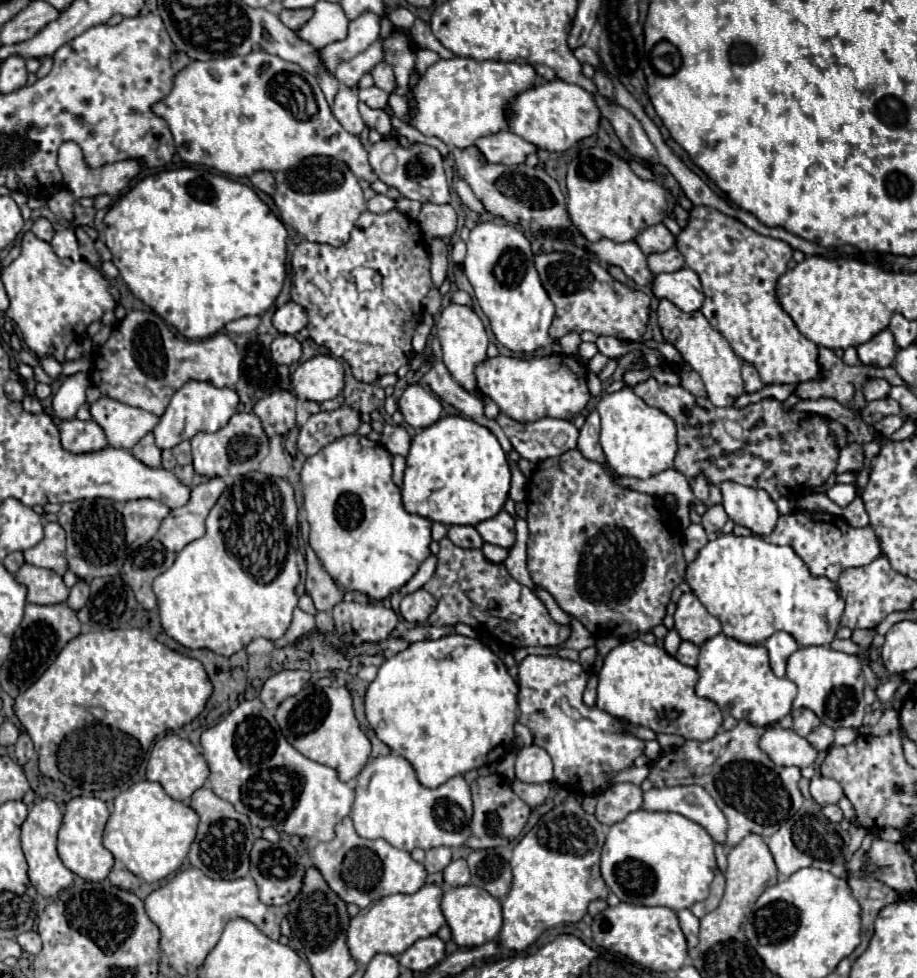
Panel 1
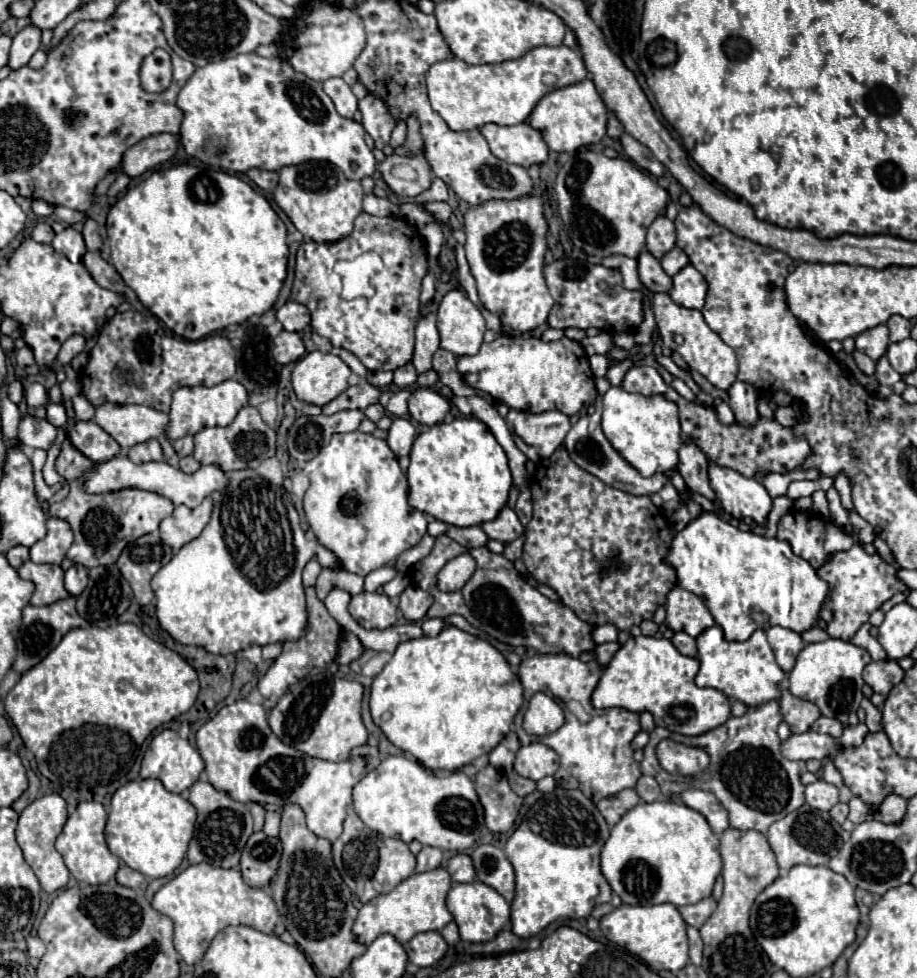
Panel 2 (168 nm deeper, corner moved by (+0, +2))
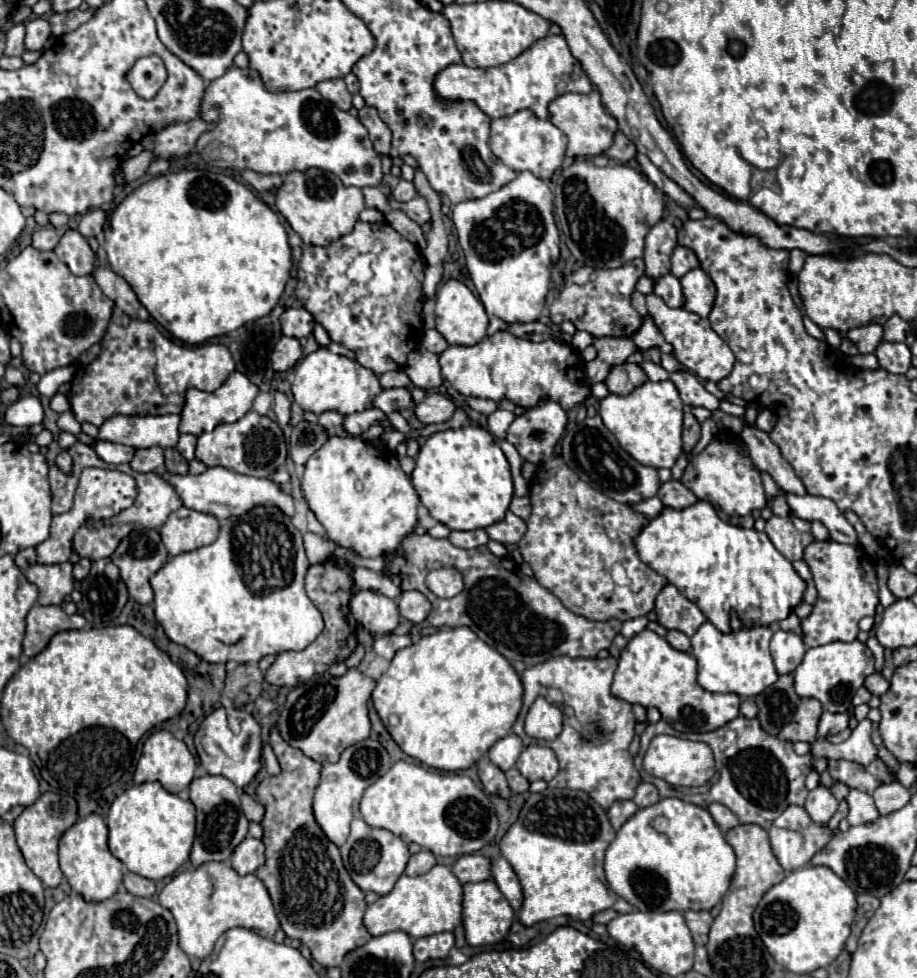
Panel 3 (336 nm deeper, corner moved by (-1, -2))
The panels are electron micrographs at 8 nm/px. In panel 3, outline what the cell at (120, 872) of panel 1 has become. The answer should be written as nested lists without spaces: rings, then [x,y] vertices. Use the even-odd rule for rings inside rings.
[[[126,872],[124,874],[124,888],[130,892],[130,894],[134,894],[134,896],[152,896],[154,894],[154,890],[156,890],[156,886],[154,886],[154,882],[152,880],[148,880],[148,878],[142,878],[142,876],[138,876],[138,874],[132,874],[132,872]]]

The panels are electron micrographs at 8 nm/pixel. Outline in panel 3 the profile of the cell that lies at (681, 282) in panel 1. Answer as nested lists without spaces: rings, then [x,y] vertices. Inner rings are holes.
[[[694,268],[680,278],[684,296],[686,296],[684,308],[702,318],[706,318],[710,314],[710,310],[714,306],[714,298],[716,298],[716,286],[714,286],[712,278],[706,274],[706,284],[704,284],[704,274],[706,272],[702,268]]]

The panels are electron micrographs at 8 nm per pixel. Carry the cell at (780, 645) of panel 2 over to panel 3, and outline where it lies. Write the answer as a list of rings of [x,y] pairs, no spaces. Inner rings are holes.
[[[778,628],[770,640],[770,652],[772,652],[776,672],[788,674],[788,672],[794,672],[796,666],[802,662],[806,644],[798,634]]]

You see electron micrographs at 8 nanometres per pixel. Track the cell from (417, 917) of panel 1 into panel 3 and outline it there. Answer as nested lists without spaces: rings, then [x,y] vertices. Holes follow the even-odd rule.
[[[436,864],[420,876],[400,876],[392,892],[368,906],[364,924],[372,936],[394,930],[404,930],[412,938],[430,936],[444,930],[454,930],[462,922],[462,884],[448,866]]]

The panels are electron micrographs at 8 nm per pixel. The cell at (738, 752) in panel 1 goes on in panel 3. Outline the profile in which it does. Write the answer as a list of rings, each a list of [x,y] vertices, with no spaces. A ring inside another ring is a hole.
[[[738,716],[732,722],[728,722],[726,726],[718,728],[714,732],[706,732],[706,734],[682,734],[682,732],[676,732],[672,726],[668,726],[664,720],[660,720],[658,724],[648,726],[640,738],[642,738],[642,746],[634,758],[634,764],[640,770],[642,782],[654,784],[662,798],[674,796],[684,802],[696,804],[696,806],[702,806],[702,800],[716,800],[716,802],[728,806],[740,818],[740,824],[758,824],[764,830],[768,830],[772,826],[774,818],[778,818],[778,814],[782,814],[782,810],[786,810],[790,804],[804,806],[804,800],[808,794],[804,780],[806,780],[808,772],[812,770],[812,756],[810,754],[798,756],[790,742],[778,740],[778,738],[766,734],[760,728],[756,718],[748,720],[744,716]],[[728,732],[734,732],[734,740],[730,740],[730,744],[724,746],[724,738],[728,738]],[[656,734],[674,734],[674,736],[678,734],[680,738],[706,742],[712,748],[714,758],[716,758],[716,774],[714,774],[712,782],[708,782],[700,788],[680,788],[678,790],[678,788],[670,786],[668,782],[648,776],[646,770],[642,768],[642,758],[644,758],[644,752],[648,748],[650,740]]]

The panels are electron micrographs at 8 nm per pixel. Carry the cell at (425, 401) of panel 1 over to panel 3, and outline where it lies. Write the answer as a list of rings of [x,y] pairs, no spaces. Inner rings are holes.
[[[428,392],[426,400],[416,406],[416,416],[422,424],[438,424],[446,422],[454,414],[454,402],[440,392]]]

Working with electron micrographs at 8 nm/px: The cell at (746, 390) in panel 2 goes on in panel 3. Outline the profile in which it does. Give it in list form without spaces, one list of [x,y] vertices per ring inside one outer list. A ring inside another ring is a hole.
[[[746,424],[740,438],[748,446],[750,458],[756,464],[758,470],[768,472],[784,492],[792,492],[792,494],[798,494],[798,496],[806,494],[802,480],[794,474],[794,470],[782,458],[778,446],[770,440],[770,436],[766,432],[760,432],[756,426]]]

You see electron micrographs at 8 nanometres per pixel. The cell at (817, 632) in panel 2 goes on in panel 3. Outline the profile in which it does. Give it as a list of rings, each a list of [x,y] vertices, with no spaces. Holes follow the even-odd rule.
[[[790,612],[788,618],[784,618],[782,622],[778,622],[778,626],[780,626],[782,630],[790,630],[790,632],[802,634],[802,632],[800,632],[800,618],[798,618],[794,612]]]

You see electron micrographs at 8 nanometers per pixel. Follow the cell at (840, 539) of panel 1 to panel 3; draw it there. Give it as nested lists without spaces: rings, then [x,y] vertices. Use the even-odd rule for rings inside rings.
[[[788,514],[784,518],[780,516],[772,516],[766,522],[766,530],[768,538],[772,540],[772,544],[792,562],[792,560],[800,560],[804,554],[804,548],[814,540],[812,532],[810,532],[810,522],[796,518],[794,514]]]

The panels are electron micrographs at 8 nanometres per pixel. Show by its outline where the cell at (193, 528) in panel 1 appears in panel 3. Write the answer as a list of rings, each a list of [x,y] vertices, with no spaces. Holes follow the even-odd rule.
[[[182,506],[170,514],[166,524],[160,528],[160,536],[168,554],[178,556],[214,542],[214,538],[218,538],[218,528],[214,516]]]

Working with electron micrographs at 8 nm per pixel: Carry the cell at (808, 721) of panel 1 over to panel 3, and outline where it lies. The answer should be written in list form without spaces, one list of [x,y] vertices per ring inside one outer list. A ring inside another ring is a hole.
[[[784,674],[778,676],[778,680],[774,682],[774,686],[768,686],[766,690],[762,690],[762,694],[754,696],[754,702],[758,706],[758,722],[762,726],[762,730],[766,730],[766,734],[774,734],[776,738],[788,740],[788,742],[814,742],[816,734],[818,734],[818,720],[822,714],[822,704],[816,698],[798,698],[798,694],[794,692],[794,676],[792,674]]]

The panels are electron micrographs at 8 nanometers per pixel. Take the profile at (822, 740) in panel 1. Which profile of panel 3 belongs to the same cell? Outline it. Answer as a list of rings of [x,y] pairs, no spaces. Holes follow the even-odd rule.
[[[824,712],[822,718],[820,718],[820,724],[818,724],[818,736],[832,736],[832,734],[838,734],[838,732],[846,730],[848,720],[850,720],[848,712],[844,712],[844,714]]]

